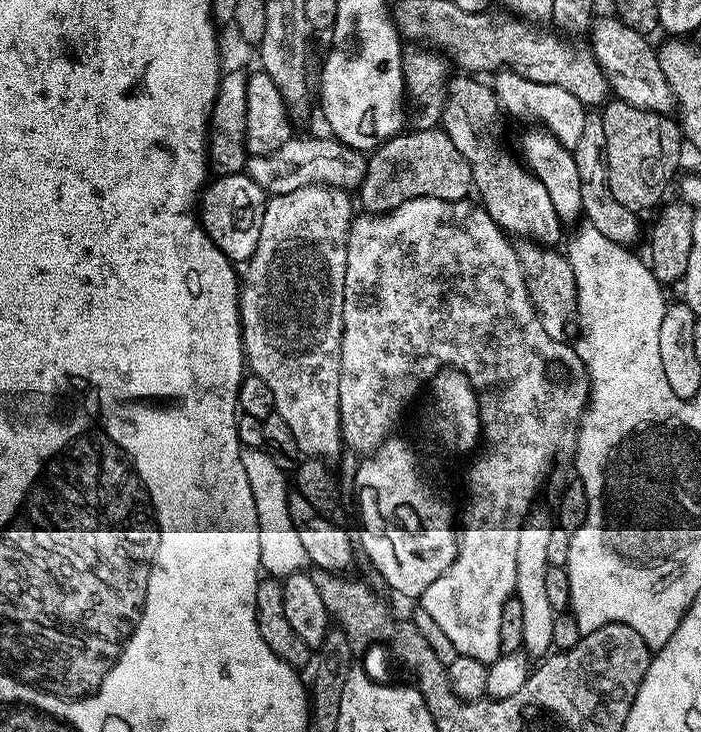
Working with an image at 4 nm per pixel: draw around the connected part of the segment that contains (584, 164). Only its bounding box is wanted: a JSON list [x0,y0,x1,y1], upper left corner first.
[572,114,641,246]

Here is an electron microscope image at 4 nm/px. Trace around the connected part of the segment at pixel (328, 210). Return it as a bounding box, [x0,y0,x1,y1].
[240,184,354,462]

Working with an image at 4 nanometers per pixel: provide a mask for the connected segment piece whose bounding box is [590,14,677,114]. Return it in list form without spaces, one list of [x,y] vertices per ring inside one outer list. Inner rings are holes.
[[[608,14],[599,20],[593,19],[590,24],[590,47],[596,56],[596,61],[602,65],[605,74],[607,74],[611,82],[610,88],[619,99],[625,100],[630,106],[638,106],[647,112],[655,112],[657,114],[668,114],[668,111],[677,107],[676,96],[672,93],[670,82],[666,78],[666,74],[662,74],[662,66],[656,57],[656,48],[648,45],[649,37],[643,32],[635,32],[630,30],[630,26],[626,26],[615,15]]]

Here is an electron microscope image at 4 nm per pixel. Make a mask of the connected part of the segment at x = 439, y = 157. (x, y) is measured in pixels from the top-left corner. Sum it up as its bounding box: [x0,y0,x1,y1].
[358,127,473,213]

